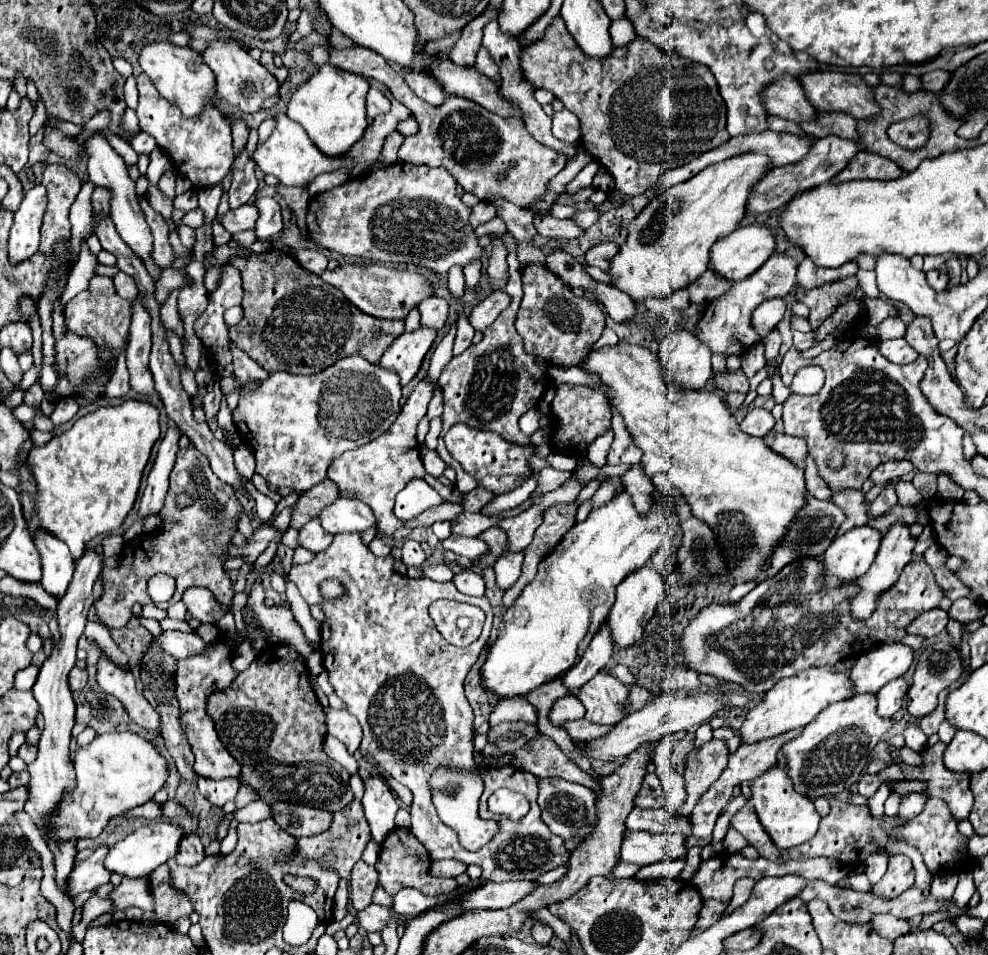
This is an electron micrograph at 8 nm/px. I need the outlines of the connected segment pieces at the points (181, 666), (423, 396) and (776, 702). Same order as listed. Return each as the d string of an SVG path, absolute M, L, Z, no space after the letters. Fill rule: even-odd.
M221 637L211 643L207 643L207 653L199 653L199 657L187 657L183 661L177 659L177 671L175 671L175 697L179 701L179 723L183 725L185 737L193 749L195 755L195 773L211 779L223 779L223 777L239 777L241 765L227 753L223 743L219 741L215 733L215 723L211 721L207 713L207 697L215 691L229 689L237 677L237 671L233 669L233 649L229 643Z
M429 377L419 381L417 387L411 391L407 403L403 405L397 421L389 427L389 431L385 435L369 441L367 445L361 445L353 451L343 453L343 457L335 459L329 465L329 471L327 471L329 479L333 479L343 493L351 493L355 499L367 503L377 517L377 529L381 529L381 533L385 533L385 535L393 535L401 527L413 529L413 527L429 527L435 521L445 521L445 519L451 521L463 511L463 507L459 503L444 502L429 509L429 511L425 511L425 513L421 513L417 519L407 521L407 523L397 519L393 513L397 493L409 483L409 479L425 475L423 461L419 457L419 443L415 437L415 429L417 429L417 423L425 417L427 405L433 399L433 393L437 389L439 389L439 385L435 381L431 381Z
M811 667L795 673L795 677L785 677L775 685L771 691L765 693L763 701L755 705L741 727L743 743L755 743L767 737L775 737L779 733L805 727L811 723L829 703L843 701L851 697L855 689L851 689L851 677L847 671L841 669L829 669L829 667Z

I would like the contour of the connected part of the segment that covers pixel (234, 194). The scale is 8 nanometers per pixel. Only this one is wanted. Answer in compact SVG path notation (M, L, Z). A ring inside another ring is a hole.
M243 151L235 159L235 171L233 171L233 183L229 189L229 205L231 209L241 207L243 203L249 203L251 197L257 191L257 177L255 177L255 165L247 157L247 151Z

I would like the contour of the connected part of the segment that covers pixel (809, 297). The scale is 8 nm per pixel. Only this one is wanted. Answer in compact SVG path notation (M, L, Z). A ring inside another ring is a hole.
M851 275L843 281L827 283L815 289L797 289L795 297L797 301L809 307L809 323L813 329L817 329L825 321L825 317L829 317L835 311L837 299L855 287L857 287L857 277Z

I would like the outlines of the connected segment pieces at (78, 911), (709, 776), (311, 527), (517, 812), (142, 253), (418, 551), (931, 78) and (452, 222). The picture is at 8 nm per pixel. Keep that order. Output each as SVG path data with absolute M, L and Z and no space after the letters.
M86 891L86 892L77 894L73 897L72 902L75 906L75 913L74 913L73 921L72 921L73 926L77 925L80 922L82 918L83 905L87 901L87 899L93 896L94 894L95 894L94 891Z
M711 739L701 749L693 749L687 759L687 771L685 771L685 789L687 789L687 801L679 811L671 811L671 815L689 815L699 797L709 789L713 781L719 779L723 769L727 767L727 741L723 739Z
M319 517L311 519L299 533L301 533L301 535L299 535L299 543L301 543L301 547L311 549L311 551L315 551L315 553L325 551L325 549L331 545L333 537L335 537L335 535L327 533L327 531L319 525Z
M499 789L489 797L488 807L494 814L507 815L509 819L521 819L527 813L527 809L530 809L530 804L519 793Z
M101 133L91 135L85 141L85 153L87 153L87 171L89 171L89 181L101 187L109 187L113 191L113 199L111 199L111 219L117 227L117 233L123 237L123 241L127 245L131 245L131 249L145 261L147 271L151 273L153 281L161 275L161 267L155 265L149 257L151 253L151 233L149 233L149 225L145 223L143 211L137 203L137 193L135 193L135 183L131 181L129 173L127 173L127 165L123 161L123 157L107 143L107 139Z
M407 539L401 547L401 561L407 565L407 567L417 567L417 565L423 565L427 559L425 551L421 549L419 541L411 541Z
M941 69L929 71L929 73L921 75L921 85L923 85L923 89L937 93L937 91L941 91L943 85L947 83L947 79L949 79L947 75L949 75L949 73L947 73L947 71L941 71Z
M393 163L387 171L351 179L313 197L309 203L309 239L321 247L341 251L343 255L367 257L381 263L413 263L441 277L441 263L459 263L465 267L475 259L483 261L485 255L485 249L479 245L475 229L469 223L471 207L457 197L455 187L457 181L443 167L431 169L425 165Z

